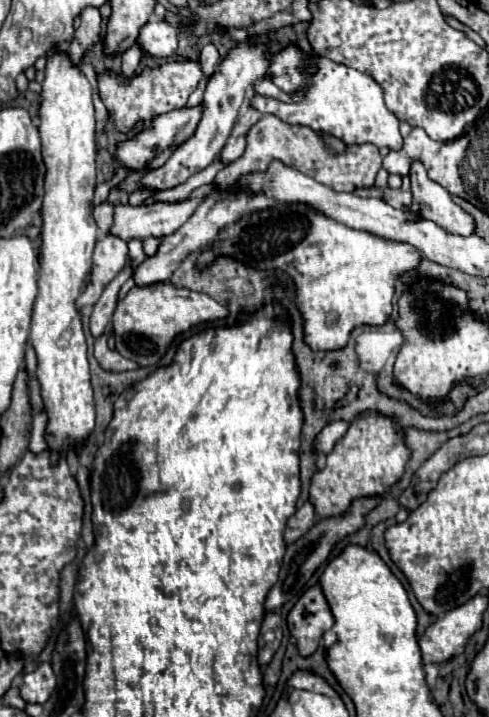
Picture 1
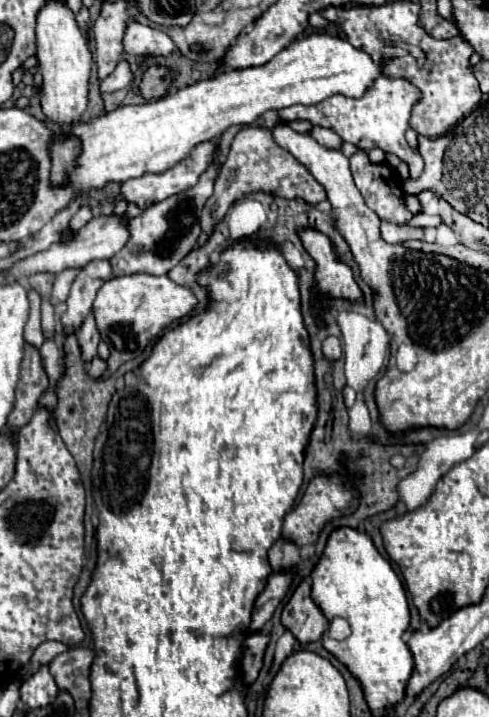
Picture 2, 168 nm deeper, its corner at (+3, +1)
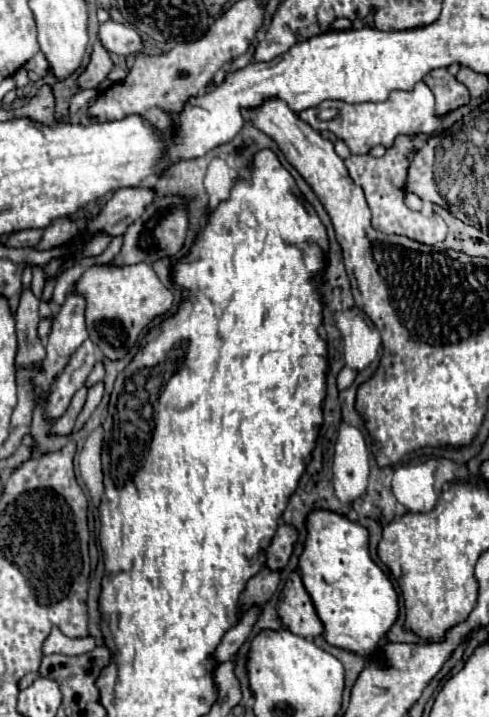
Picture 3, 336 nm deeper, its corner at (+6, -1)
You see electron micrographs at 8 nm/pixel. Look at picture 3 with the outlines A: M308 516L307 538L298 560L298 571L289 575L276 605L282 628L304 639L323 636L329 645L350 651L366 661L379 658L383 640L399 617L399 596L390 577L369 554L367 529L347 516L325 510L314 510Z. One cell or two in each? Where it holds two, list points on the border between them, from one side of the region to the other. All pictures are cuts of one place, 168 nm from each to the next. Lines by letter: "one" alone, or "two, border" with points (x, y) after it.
A: two, border (297, 572), (300, 574), (302, 585), (310, 598), (316, 615), (322, 623), (322, 635)

